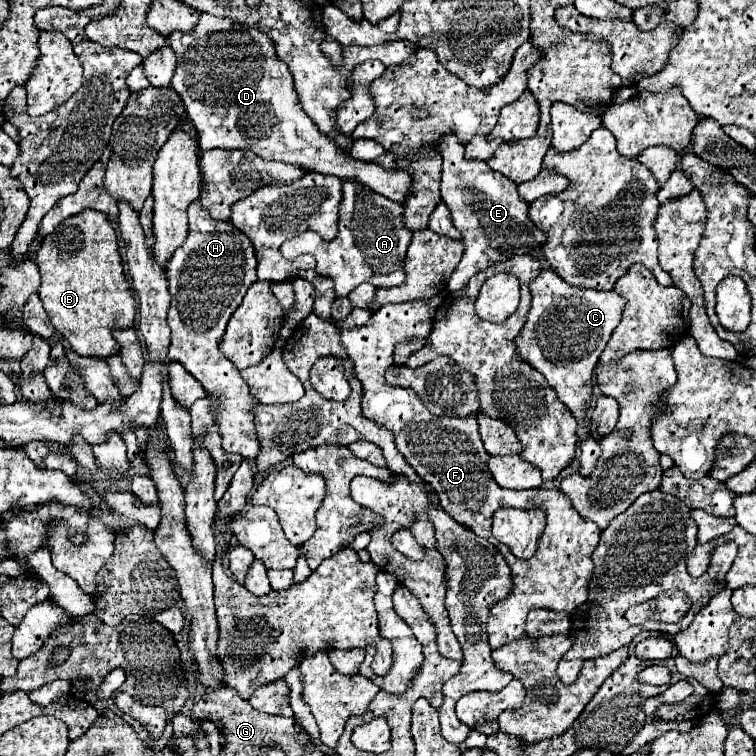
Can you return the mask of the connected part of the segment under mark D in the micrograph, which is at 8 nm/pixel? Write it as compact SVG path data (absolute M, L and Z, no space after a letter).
M200 13L198 25L194 27L192 33L172 33L168 37L168 45L174 49L178 65L176 73L172 79L174 91L182 97L186 105L188 119L194 123L200 139L198 147L202 151L210 149L246 149L256 153L262 159L276 159L284 163L300 163L308 167L310 171L318 171L324 175L336 175L340 179L354 179L376 193L382 193L384 197L402 203L408 197L408 187L410 187L410 175L406 171L388 171L384 167L378 167L376 163L364 163L356 161L344 151L336 147L336 143L322 135L318 127L314 127L312 119L304 113L294 83L292 83L292 73L276 57L274 43L270 37L266 37L262 31L246 25L238 25L230 19L220 19L212 17L208 13Z

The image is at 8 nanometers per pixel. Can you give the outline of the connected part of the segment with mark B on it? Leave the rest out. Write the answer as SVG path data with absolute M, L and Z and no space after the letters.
M86 209L78 215L64 219L48 237L44 237L42 247L36 253L36 263L40 267L42 285L38 297L56 327L56 331L70 343L70 347L82 357L110 357L118 353L118 343L112 337L114 329L132 327L136 315L136 299L124 277L122 257L118 251L118 237L110 219L102 211Z

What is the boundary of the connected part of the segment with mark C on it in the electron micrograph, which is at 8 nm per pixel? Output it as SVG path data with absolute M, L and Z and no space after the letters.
M540 271L530 283L532 305L528 309L526 323L516 337L516 347L522 359L538 369L548 385L556 391L558 399L568 407L578 423L586 423L588 433L596 439L600 437L592 421L588 419L588 407L592 397L592 371L604 351L612 331L622 319L626 299L616 291L594 291L578 289L568 285L556 275L556 271Z

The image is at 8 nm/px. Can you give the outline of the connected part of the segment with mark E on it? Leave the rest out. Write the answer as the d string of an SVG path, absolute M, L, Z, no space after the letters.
M446 133L438 151L442 155L442 201L448 205L454 227L462 233L464 255L458 263L456 271L448 281L450 291L458 291L466 287L470 277L488 269L494 263L510 259L514 255L530 253L546 243L544 231L540 231L528 219L528 203L518 195L518 189L510 179L502 177L498 171L492 171L482 161L466 161L464 145L458 143L454 133Z

